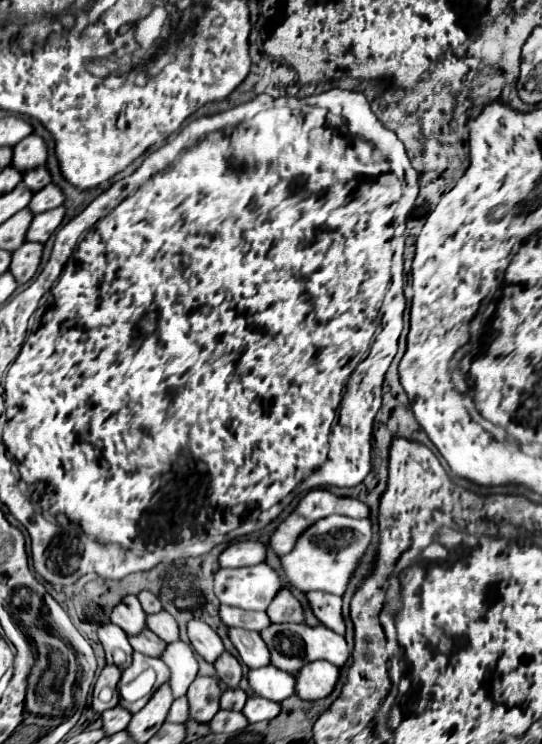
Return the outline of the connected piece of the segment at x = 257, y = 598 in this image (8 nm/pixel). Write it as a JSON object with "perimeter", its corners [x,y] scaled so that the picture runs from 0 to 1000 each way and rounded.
{"perimeter":[[[496,758],[404,763],[397,772],[397,801],[404,809],[448,820],[493,820],[515,790],[522,790],[522,782]]]}

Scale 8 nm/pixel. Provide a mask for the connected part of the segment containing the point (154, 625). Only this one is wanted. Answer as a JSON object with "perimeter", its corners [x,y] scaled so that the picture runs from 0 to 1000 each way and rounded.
{"perimeter":[[[293,823],[293,825],[275,825],[271,828],[271,841],[282,847],[293,858],[304,863],[323,863],[330,860],[330,839],[312,823]]]}

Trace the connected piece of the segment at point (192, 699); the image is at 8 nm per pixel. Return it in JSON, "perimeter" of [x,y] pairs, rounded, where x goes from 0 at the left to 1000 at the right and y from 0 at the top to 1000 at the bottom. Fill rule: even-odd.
{"perimeter":[[[363,909],[345,927],[352,965],[363,970],[386,970],[404,957],[408,925],[397,909]]]}

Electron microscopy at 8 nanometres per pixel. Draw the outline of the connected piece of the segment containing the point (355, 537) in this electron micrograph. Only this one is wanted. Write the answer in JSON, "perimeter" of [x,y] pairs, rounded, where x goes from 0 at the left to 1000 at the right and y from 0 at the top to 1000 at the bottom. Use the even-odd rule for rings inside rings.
{"perimeter":[[[603,694],[555,718],[552,731],[544,734],[541,742],[518,747],[522,766],[533,782],[555,796],[596,793],[633,801],[648,774],[655,772],[670,745],[685,731],[685,720],[688,715],[681,699],[659,699],[644,694]]]}

